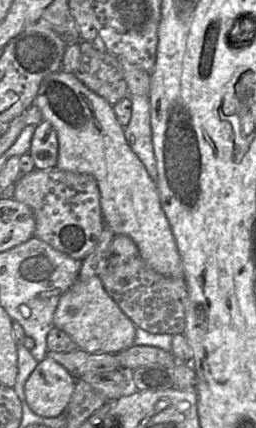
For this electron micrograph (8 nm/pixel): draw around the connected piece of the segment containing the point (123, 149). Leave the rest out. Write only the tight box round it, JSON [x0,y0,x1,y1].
[35,69,184,278]

